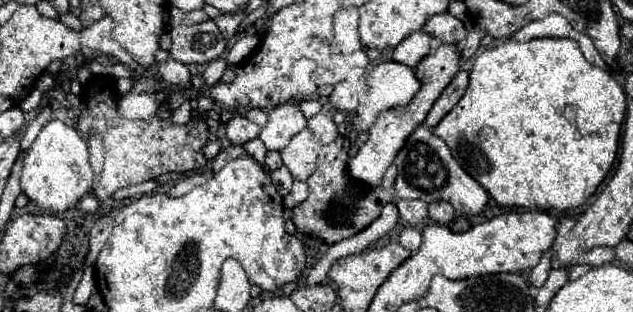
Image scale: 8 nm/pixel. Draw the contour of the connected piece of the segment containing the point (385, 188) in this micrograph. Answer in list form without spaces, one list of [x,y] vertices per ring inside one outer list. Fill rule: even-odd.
[[[338,136],[334,142],[322,146],[318,150],[318,168],[308,178],[308,196],[302,204],[292,210],[292,222],[300,232],[316,236],[326,244],[334,244],[338,240],[350,238],[370,226],[382,212],[382,206],[394,202],[394,180],[396,168],[392,166],[382,178],[380,186],[370,188],[358,180],[352,180],[348,172],[348,152],[344,148],[344,138]]]

